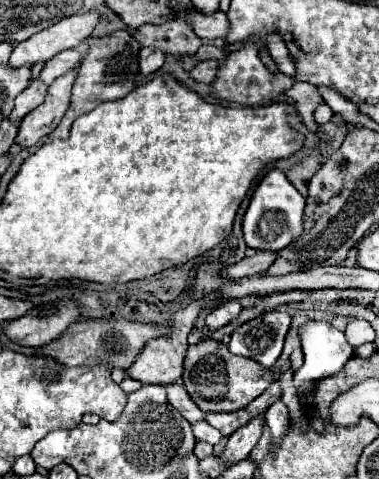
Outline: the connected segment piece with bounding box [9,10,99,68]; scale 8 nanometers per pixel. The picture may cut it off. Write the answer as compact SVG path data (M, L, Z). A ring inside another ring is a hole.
M77 12L73 16L63 18L61 22L37 32L35 36L27 38L25 42L19 42L11 54L11 68L19 68L25 64L35 62L47 62L55 54L75 48L85 40L93 28L99 24L99 12Z

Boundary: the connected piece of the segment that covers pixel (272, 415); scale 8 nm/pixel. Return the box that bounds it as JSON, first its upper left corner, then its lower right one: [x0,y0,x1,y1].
[265,402,289,442]

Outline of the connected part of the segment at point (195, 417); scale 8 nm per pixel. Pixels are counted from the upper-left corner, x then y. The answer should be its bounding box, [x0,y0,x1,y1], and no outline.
[165,384,205,424]

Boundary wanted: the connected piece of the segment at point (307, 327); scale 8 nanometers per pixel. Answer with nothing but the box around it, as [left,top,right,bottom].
[293,322,353,388]

